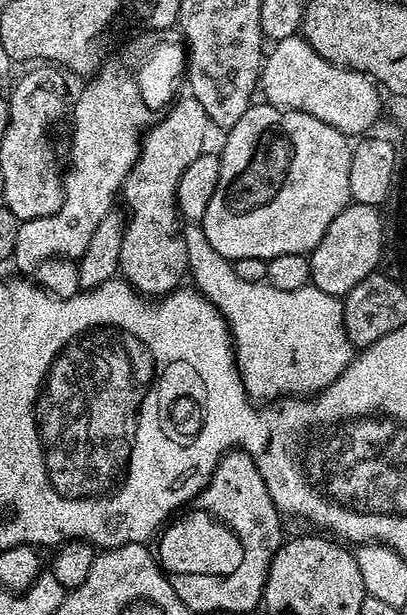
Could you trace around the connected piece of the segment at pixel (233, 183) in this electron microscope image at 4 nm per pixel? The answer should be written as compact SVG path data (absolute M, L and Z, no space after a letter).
M266 102L252 103L226 136L223 152L218 153L221 174L217 190L213 190L209 210L205 210L201 221L213 250L232 262L241 258L268 261L277 258L277 254L310 254L317 242L325 238L329 222L352 203L349 190L352 145L348 137L315 116L276 108Z

